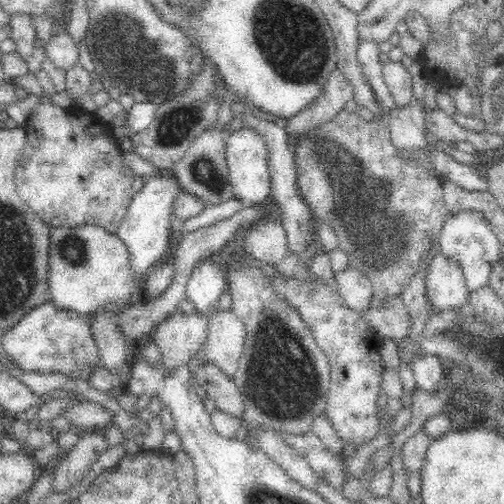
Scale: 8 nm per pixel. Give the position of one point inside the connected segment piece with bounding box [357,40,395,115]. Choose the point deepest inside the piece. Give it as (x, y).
(368, 52)

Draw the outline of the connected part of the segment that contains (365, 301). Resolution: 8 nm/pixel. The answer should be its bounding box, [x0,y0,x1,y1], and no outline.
[335,266,371,314]

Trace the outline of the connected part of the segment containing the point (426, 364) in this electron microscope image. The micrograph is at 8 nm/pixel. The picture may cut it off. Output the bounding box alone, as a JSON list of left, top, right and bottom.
[413,355,445,393]

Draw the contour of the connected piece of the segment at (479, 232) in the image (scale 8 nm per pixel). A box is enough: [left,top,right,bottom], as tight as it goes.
[439,210,501,292]

